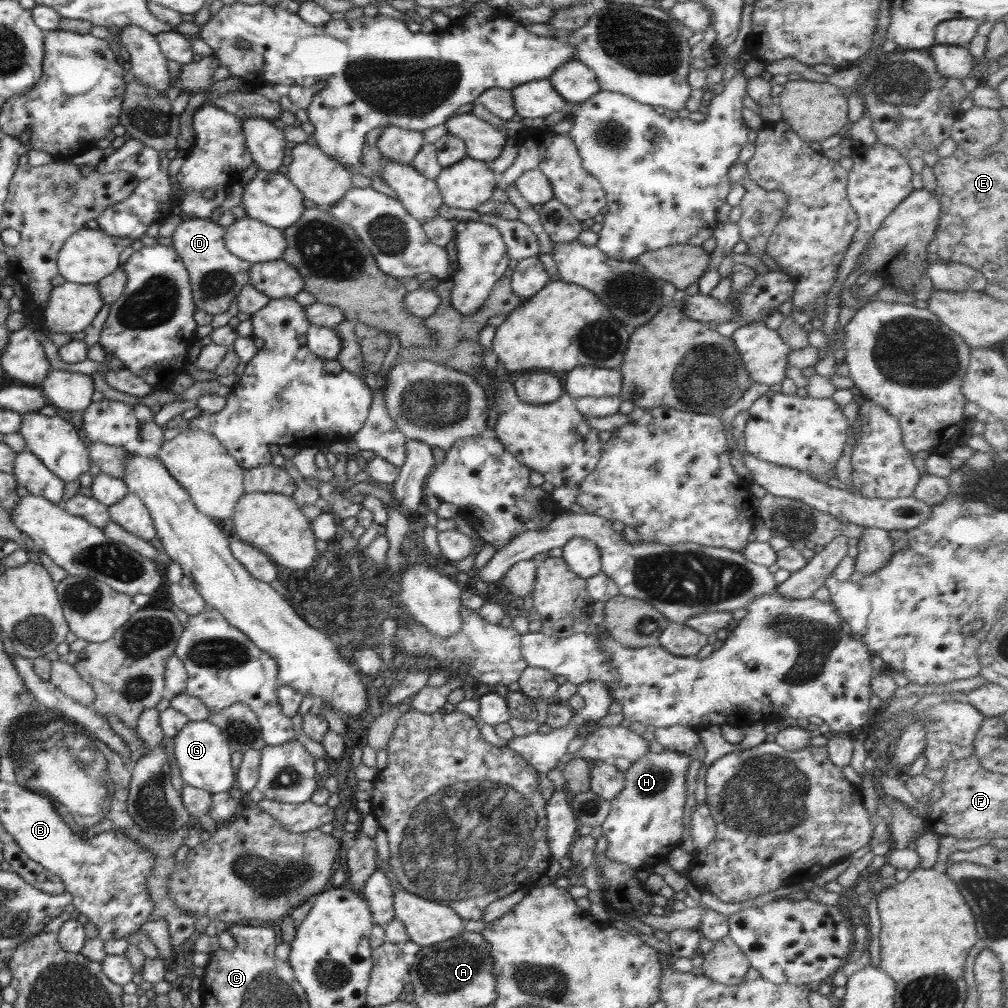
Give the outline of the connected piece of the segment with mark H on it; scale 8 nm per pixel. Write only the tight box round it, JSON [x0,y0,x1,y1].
[601,751,691,870]

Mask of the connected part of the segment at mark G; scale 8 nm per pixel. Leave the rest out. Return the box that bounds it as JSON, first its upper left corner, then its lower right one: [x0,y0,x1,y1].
[172,720,236,794]

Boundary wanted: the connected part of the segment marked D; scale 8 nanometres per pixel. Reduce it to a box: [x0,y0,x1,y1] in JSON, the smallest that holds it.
[172,219,251,315]

